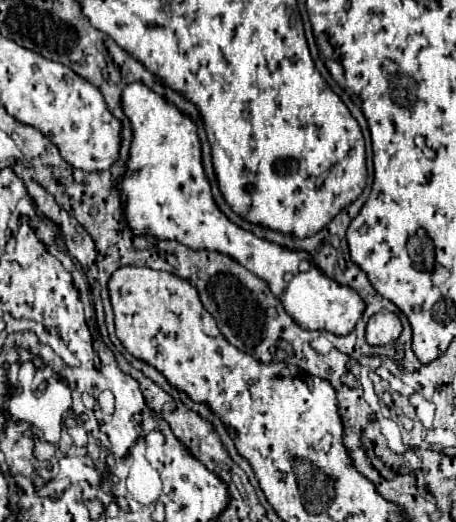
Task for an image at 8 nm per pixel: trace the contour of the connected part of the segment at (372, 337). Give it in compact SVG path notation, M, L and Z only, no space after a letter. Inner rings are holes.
M381 311L375 313L367 323L367 343L369 345L387 345L393 343L401 335L401 321L395 313Z

